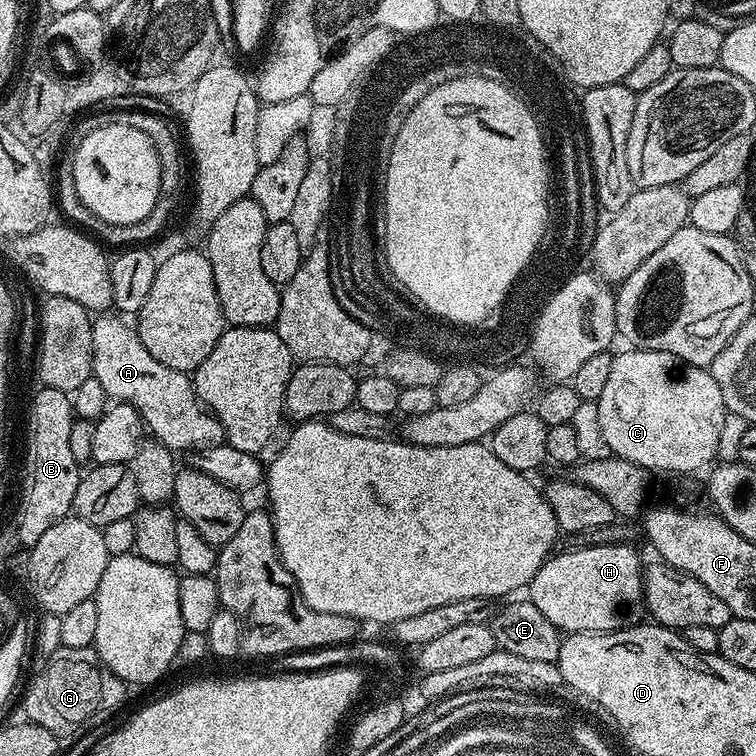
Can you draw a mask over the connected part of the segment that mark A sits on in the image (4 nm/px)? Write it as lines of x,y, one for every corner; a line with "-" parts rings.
112,314
97,315
92,322
92,375
98,378
98,382
102,382
102,390
106,390
108,397
116,402
133,404
140,411
145,429
176,454
191,454
201,448
225,443
224,428
218,418
200,403
189,373
162,366
162,362
158,362
158,358
154,358
154,354
142,346
142,338
133,325
131,328
126,321
119,320
124,319
119,315
108,315

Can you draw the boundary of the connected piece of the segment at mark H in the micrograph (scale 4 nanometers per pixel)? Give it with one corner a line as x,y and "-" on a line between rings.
624,543
557,551
549,555
526,585
527,599
564,634
613,632
615,628
625,627
644,598
642,563
634,548
631,543

